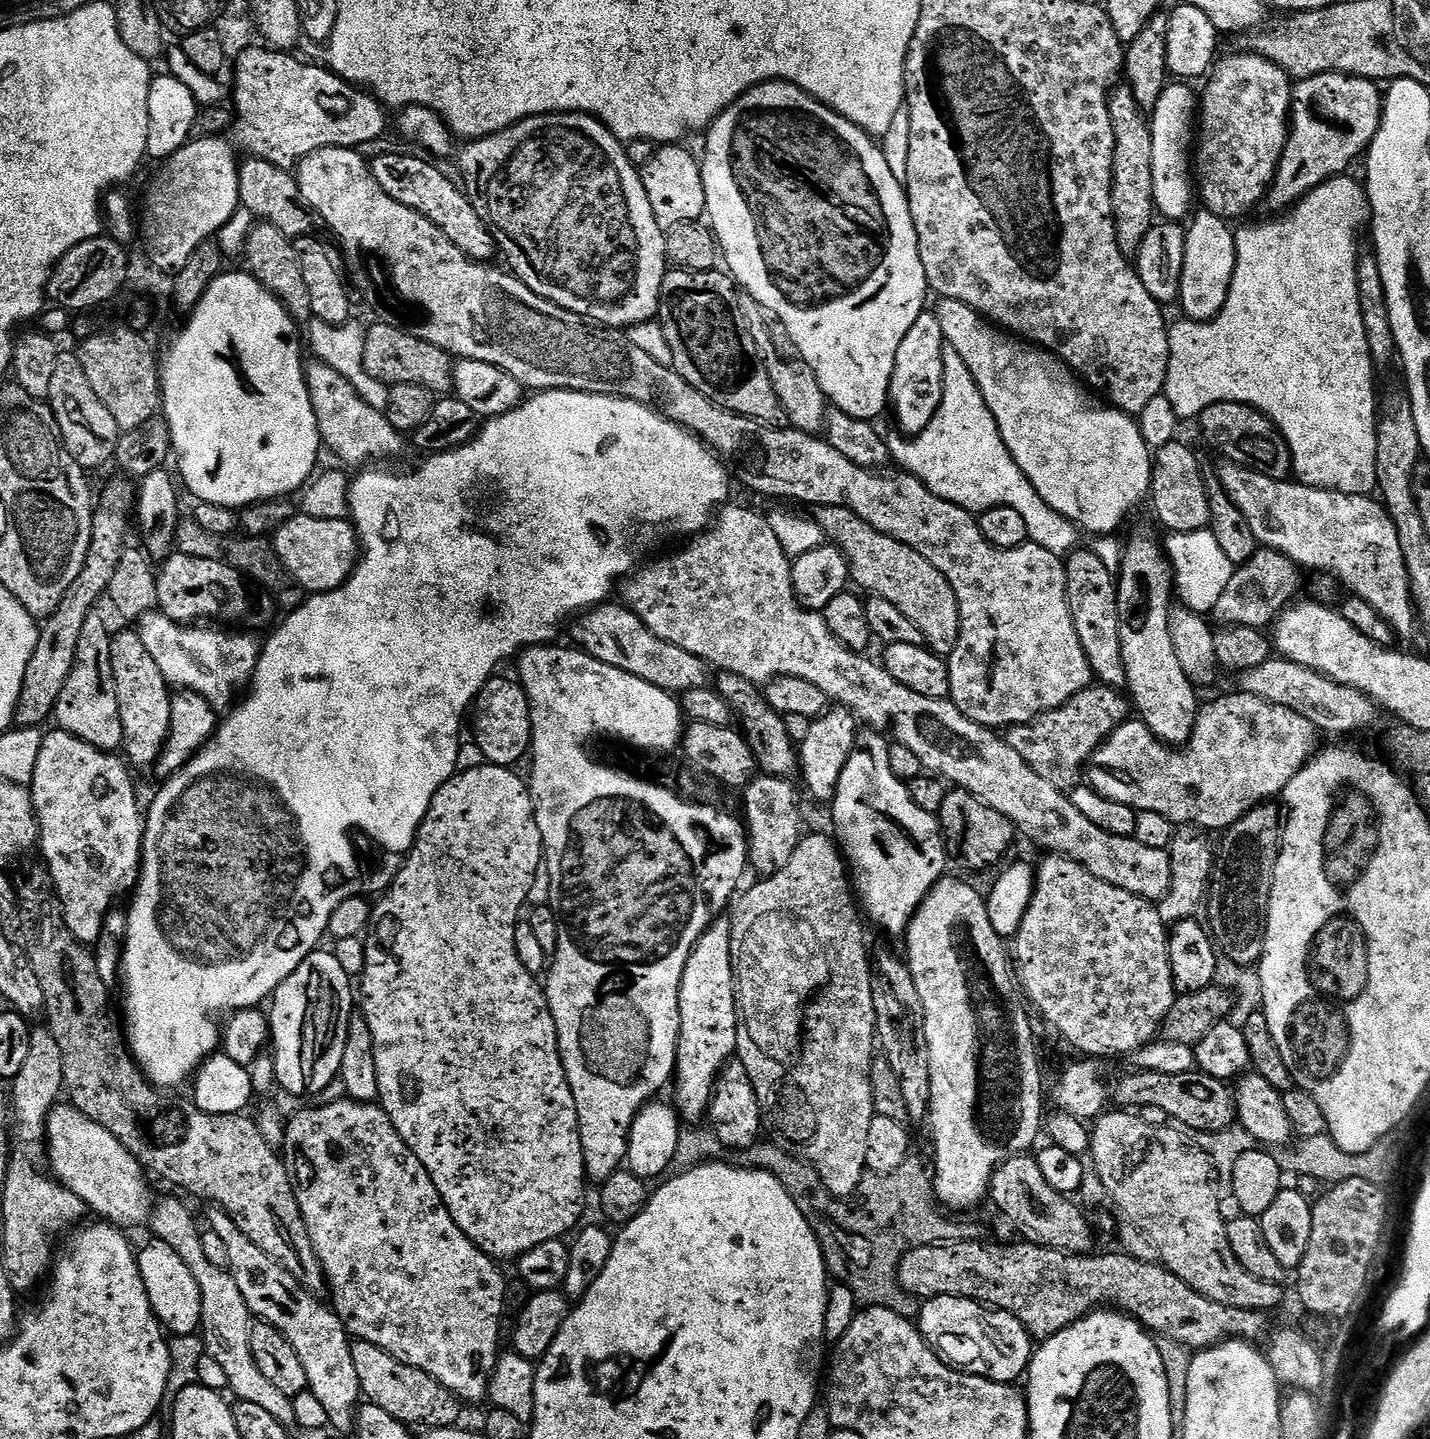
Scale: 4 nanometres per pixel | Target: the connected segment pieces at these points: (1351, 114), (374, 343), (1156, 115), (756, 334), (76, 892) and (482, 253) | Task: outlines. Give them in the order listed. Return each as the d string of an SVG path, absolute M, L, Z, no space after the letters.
M1327 72L1299 81L1292 89L1288 141L1276 179L1266 193L1266 205L1272 211L1269 213L1283 213L1313 188L1345 175L1348 167L1367 153L1380 130L1383 112L1384 96L1381 85L1375 80Z
M373 324L372 329L367 329L364 339L364 365L369 376L389 386L417 384L430 389L434 394L448 394L453 391L454 360L449 353L434 346L429 340L419 340L389 324Z
M1170 82L1162 90L1162 98L1150 109L1150 127L1152 129L1152 173L1154 174L1154 202L1156 212L1165 221L1180 222L1193 211L1194 200L1194 129L1198 124L1198 96L1192 93L1187 83Z
M747 294L740 297L740 309L744 312L744 325L756 343L756 355L770 374L770 386L774 386L774 394L784 407L787 423L800 432L820 434L825 431L830 411L830 401L825 396L814 370L810 370L810 362L802 358L798 346L790 338L786 326L766 306L762 306L753 296Z
M63 730L55 731L48 737L44 736L41 741L30 785L36 820L40 827L38 848L44 851L43 863L48 875L52 877L54 896L58 904L60 900L59 911L66 926L81 944L95 946L105 935L104 919L112 903L119 896L127 897L139 881L146 816L136 797L136 784L128 773L129 765L123 759L120 761L119 755L98 750L90 746L90 742L82 742Z
M388 152L385 156L371 157L370 167L378 186L382 186L394 202L402 202L402 206L410 206L410 210L422 214L422 218L434 222L434 226L438 226L438 230L442 230L458 250L466 253L469 260L491 261L491 256L498 252L496 239L472 205L467 191L461 185L459 188L446 173L439 172L431 164L431 159L420 156L399 156L396 152Z

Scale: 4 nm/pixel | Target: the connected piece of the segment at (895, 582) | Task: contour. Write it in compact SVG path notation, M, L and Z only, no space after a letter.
M826 506L815 509L814 519L825 537L835 544L848 560L848 575L857 589L865 588L865 593L886 598L890 606L898 606L918 630L922 630L925 645L936 655L951 656L958 646L960 637L960 607L958 598L946 582L946 578L918 550L874 530L858 514L843 506Z

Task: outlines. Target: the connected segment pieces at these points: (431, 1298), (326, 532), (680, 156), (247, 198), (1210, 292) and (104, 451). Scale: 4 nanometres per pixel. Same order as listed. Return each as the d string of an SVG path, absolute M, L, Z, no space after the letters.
M343 1098L322 1108L310 1108L298 1113L285 1125L283 1136L288 1142L284 1158L292 1177L295 1196L299 1209L302 1210L306 1230L310 1234L310 1242L318 1254L320 1264L324 1267L327 1287L332 1288L334 1311L339 1316L349 1337L357 1341L373 1344L386 1354L390 1354L398 1362L406 1366L414 1366L430 1378L434 1378L446 1390L450 1390L461 1401L484 1400L488 1394L488 1383L492 1381L492 1371L496 1369L496 1361L501 1355L500 1319L504 1316L504 1295L508 1292L508 1284L500 1273L501 1265L480 1249L466 1233L454 1222L450 1210L438 1194L426 1166L418 1162L418 1158L402 1142L398 1130L390 1122L383 1108L371 1104L357 1104L351 1098Z
M300 514L281 525L274 533L274 540L276 557L308 594L333 592L347 584L362 556L356 526L348 520L323 520Z
M660 146L642 168L642 196L652 207L654 218L667 230L679 224L699 221L706 212L706 190L700 173L701 161L696 160L684 146Z
M248 158L245 161L240 164L240 202L243 211L257 216L257 221L276 226L290 238L311 237L312 223L317 223L318 217L306 198L302 198L295 175L289 169L279 168L265 160Z
M1207 210L1197 211L1191 217L1192 225L1187 225L1184 234L1184 261L1182 262L1182 286L1180 287L1180 298L1178 308L1184 311L1183 315L1190 320L1212 320L1222 310L1226 302L1226 294L1230 290L1230 282L1234 266L1236 265L1236 237L1229 221L1223 220Z
M61 355L58 370L54 370L50 407L60 424L60 434L71 459L81 468L100 468L117 459L122 430L114 414L106 410L102 398L94 394L94 386L90 386L90 378L86 376L86 370L82 370L79 355Z

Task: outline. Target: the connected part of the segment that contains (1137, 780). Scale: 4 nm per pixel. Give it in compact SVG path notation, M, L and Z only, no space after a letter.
M1236 690L1233 696L1224 696L1221 700L1216 700L1213 704L1208 704L1199 709L1196 713L1196 724L1192 727L1192 736L1188 739L1188 743L1183 745L1179 750L1175 747L1163 744L1160 739L1152 731L1150 731L1144 721L1139 718L1129 719L1118 730L1112 732L1112 735L1097 748L1092 755L1090 763L1086 768L1086 780L1092 791L1102 794L1107 800L1113 800L1119 804L1125 804L1136 809L1137 813L1149 812L1150 814L1158 814L1162 818L1166 818L1174 826L1180 824L1197 824L1200 828L1220 828L1219 830L1227 830L1234 822L1238 822L1251 809L1263 805L1271 796L1279 797L1288 784L1296 776L1297 772L1304 769L1304 765L1312 759L1317 751L1316 736L1318 737L1318 729L1311 724L1306 718L1302 718L1302 714L1294 714L1294 710L1286 710L1284 706L1271 704L1262 698L1250 695L1243 690Z

